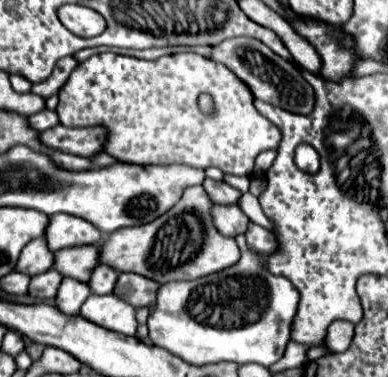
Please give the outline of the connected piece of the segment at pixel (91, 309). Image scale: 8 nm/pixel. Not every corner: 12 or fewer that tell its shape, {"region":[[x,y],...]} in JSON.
{"region":[[91,294],[81,316],[137,336],[135,308],[115,294]]}

